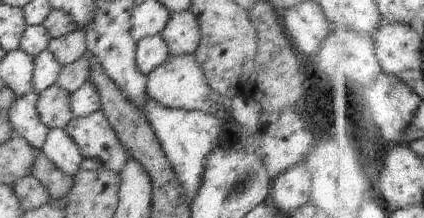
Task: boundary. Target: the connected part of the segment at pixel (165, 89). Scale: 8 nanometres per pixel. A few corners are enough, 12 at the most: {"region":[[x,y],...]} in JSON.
{"region":[[171,55],[146,78],[164,108],[221,122],[231,100],[208,86],[193,55]]}

